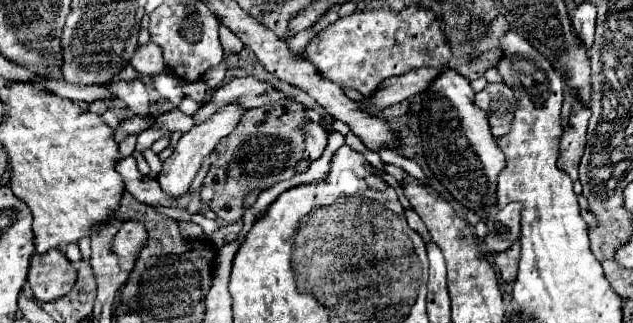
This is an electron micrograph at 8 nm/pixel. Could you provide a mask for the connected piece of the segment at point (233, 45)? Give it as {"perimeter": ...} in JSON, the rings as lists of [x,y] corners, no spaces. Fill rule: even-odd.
{"perimeter":[[[221,26],[221,28],[219,28],[219,34],[221,34],[221,44],[223,44],[225,54],[229,54],[229,50],[233,50],[233,54],[239,54],[239,52],[245,48],[243,42],[241,42],[229,28]]]}

